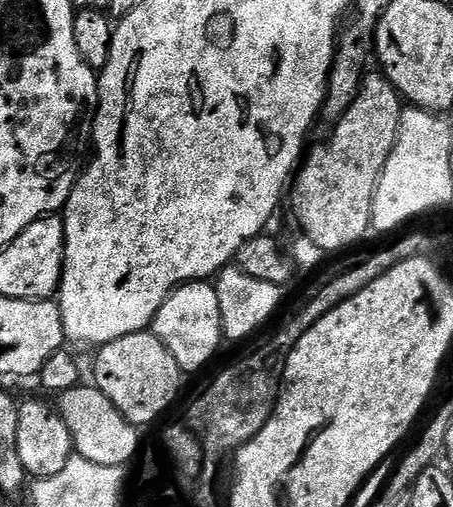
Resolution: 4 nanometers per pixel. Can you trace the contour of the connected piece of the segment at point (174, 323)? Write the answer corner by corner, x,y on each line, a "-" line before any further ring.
198,281
176,287
167,297
167,301
159,305
151,330
159,337
159,341
163,341
163,345
167,345
171,357
175,357
182,372
189,373
207,366
212,361
213,354
220,349
221,343
223,344
216,286
209,281

